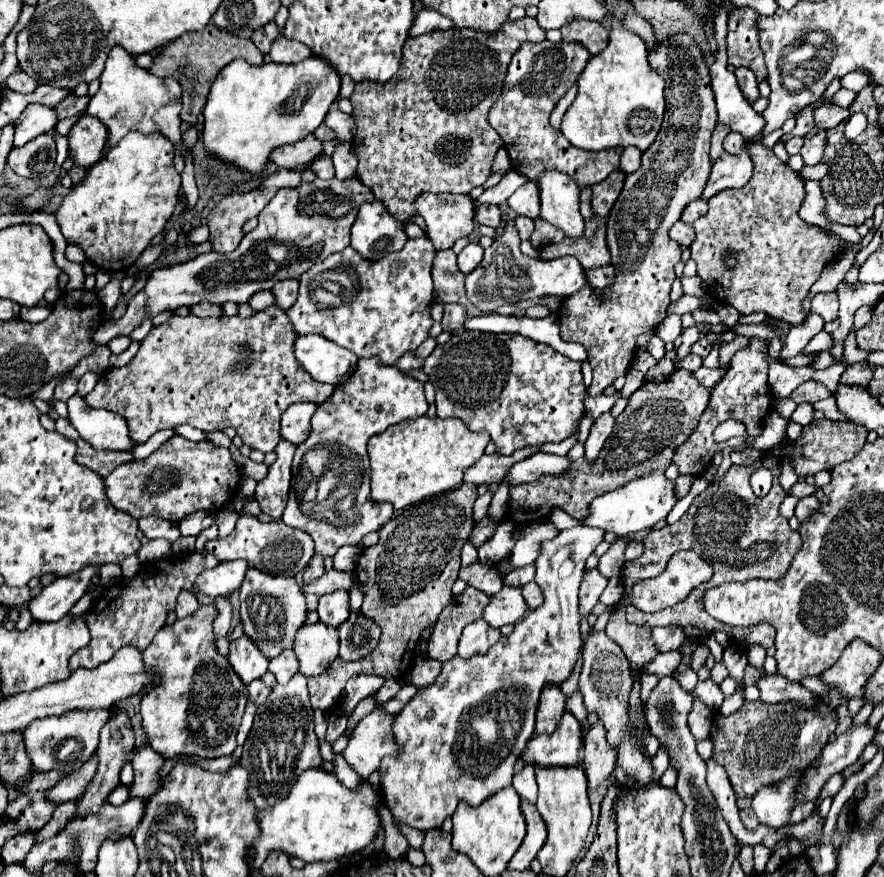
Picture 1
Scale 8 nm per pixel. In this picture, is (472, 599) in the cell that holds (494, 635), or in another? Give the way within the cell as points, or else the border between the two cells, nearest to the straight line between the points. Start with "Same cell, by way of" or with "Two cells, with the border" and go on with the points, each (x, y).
Two cells, with the border (458, 655), (458, 645), (459, 640), (462, 636), (463, 628), (465, 628), (467, 624), (475, 622), (475, 620), (482, 619)

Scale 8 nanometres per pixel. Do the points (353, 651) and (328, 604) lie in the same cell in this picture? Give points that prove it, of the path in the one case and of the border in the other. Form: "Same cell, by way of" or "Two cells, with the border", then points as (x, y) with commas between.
Two cells, with the border (337, 627), (338, 625), (343, 624), (343, 622), (346, 622), (349, 619), (349, 616), (352, 612)

